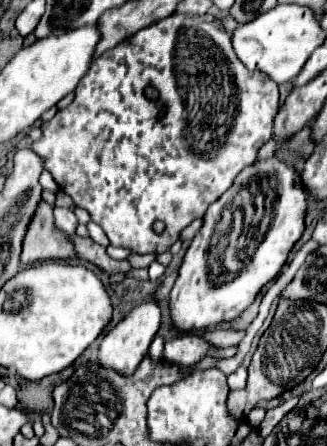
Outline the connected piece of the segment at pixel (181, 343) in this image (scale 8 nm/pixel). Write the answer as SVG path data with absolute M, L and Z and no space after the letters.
M184 334L180 338L168 340L164 346L164 358L168 362L180 362L180 364L196 364L202 360L210 350L220 350L212 342L202 340L198 334Z

